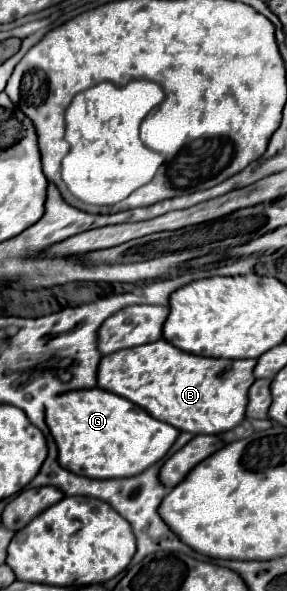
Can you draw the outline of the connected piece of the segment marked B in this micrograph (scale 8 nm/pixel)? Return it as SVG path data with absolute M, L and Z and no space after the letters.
M156 340L108 354L98 364L98 388L144 408L156 420L190 434L222 434L244 420L256 360L216 360L192 356L170 342Z

